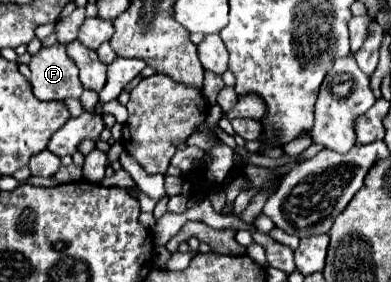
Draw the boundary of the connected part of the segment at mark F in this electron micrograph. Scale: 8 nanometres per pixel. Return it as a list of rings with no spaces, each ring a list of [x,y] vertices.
[[[66,45],[42,47],[28,63],[32,71],[34,95],[40,101],[68,99],[82,95],[82,83],[74,61],[66,55]]]

